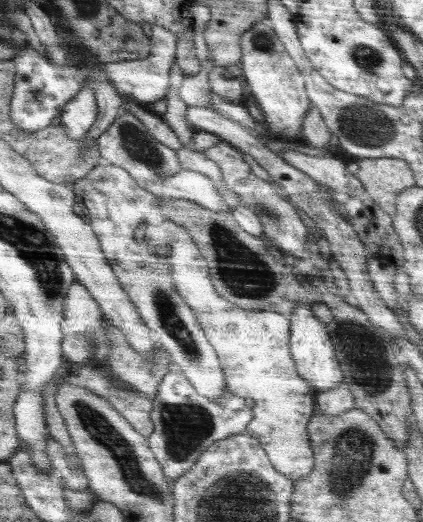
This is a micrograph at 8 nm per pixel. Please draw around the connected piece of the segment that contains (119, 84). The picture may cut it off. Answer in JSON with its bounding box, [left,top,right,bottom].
[96,27,179,107]

